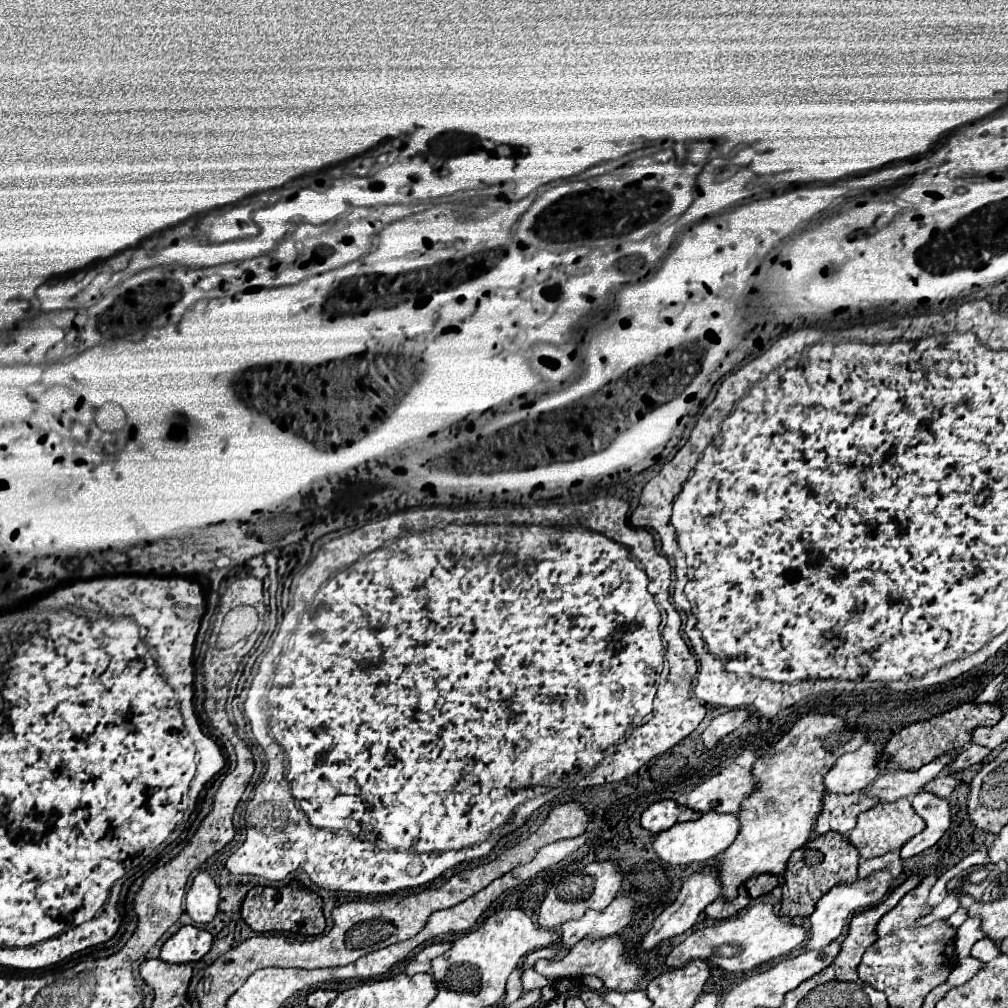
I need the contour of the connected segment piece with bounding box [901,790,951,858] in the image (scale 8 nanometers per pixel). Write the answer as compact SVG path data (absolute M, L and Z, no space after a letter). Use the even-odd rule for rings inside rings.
M921 790L913 800L911 800L915 812L925 820L927 828L917 834L915 838L911 838L903 848L901 854L903 858L911 858L927 848L931 848L933 844L939 842L939 838L947 832L949 824L951 824L951 808L949 802L945 798L937 798L931 792Z

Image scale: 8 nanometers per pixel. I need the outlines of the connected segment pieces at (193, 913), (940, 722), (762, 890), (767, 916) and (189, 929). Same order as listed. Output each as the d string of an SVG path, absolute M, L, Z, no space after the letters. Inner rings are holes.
M201 870L187 890L187 914L197 924L207 924L219 912L219 886Z
M967 702L961 704L945 714L939 714L931 720L925 722L917 722L911 724L907 728L903 728L901 732L897 732L885 746L885 754L891 756L891 762L881 762L883 770L917 770L919 766L925 766L927 762L939 758L941 754L949 754L951 750L959 750L963 748L971 736L973 730L977 726L993 726L995 722L999 722L1003 716L1001 708L995 704L975 704L975 702Z
M759 874L747 882L747 890L749 890L751 898L769 894L775 886L779 886L779 876L775 876L775 874Z
M757 902L743 912L737 912L735 916L721 920L713 926L701 928L693 932L685 942L675 946L671 954L667 956L669 968L679 968L691 960L707 960L713 966L719 966L729 972L745 972L751 968L757 968L759 964L765 964L773 958L787 956L797 946L803 946L807 940L807 932L803 926L793 924L789 918L781 918L773 912L771 904Z
M183 926L161 948L161 960L169 964L187 964L201 960L211 948L211 934L195 926Z

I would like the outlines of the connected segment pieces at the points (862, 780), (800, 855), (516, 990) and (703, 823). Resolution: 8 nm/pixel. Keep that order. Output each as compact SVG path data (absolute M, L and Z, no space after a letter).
M865 742L855 752L843 754L825 776L827 792L857 794L865 790L881 774L881 768L879 768L881 758L887 758L887 756L869 742Z
M827 832L823 836L817 836L807 846L795 850L785 870L781 914L789 918L809 916L815 910L817 900L835 884L851 884L857 880L857 862L859 862L857 848L839 832Z
M521 966L519 968L515 968L513 970L513 974L509 976L509 980L507 980L507 996L505 996L505 1000L503 1000L503 1004L505 1006L509 1006L511 1002L515 1002L519 996L521 996L521 992L523 992L523 984L521 984Z
M705 812L699 820L695 822L683 822L683 824L675 824L665 832L659 832L655 836L653 842L653 850L657 852L657 856L673 866L689 866L693 862L707 862L709 858L721 854L727 846L731 846L731 842L735 842L737 834L739 834L741 822L737 816L733 814L719 814L719 812Z

